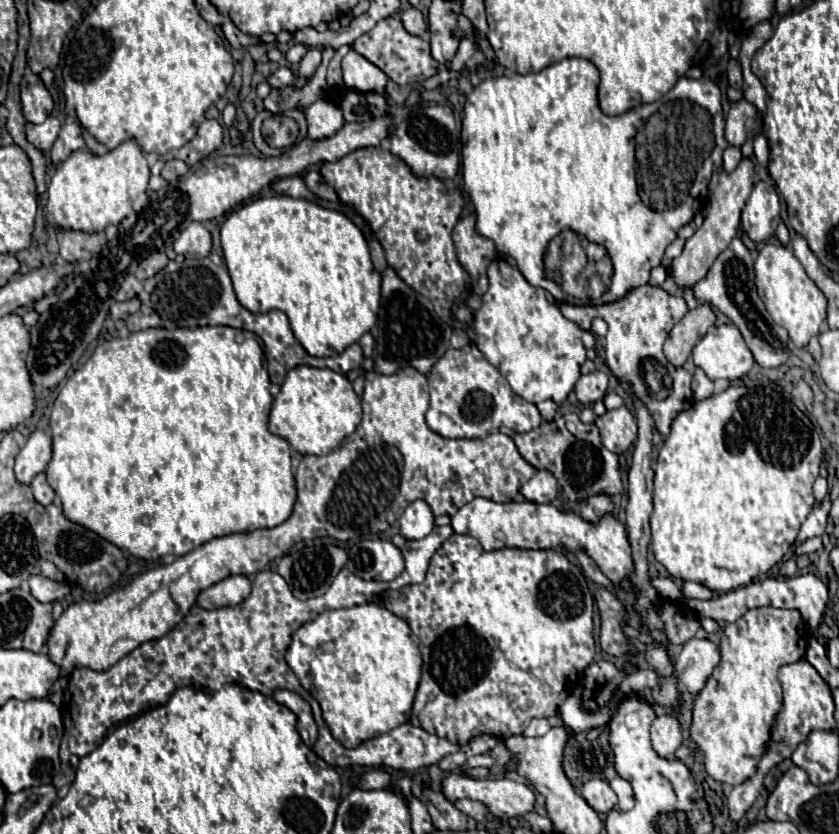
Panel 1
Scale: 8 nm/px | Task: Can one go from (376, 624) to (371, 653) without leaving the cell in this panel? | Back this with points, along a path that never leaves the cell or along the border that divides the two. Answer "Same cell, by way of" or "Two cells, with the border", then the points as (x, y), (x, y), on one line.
Same cell, by way of (376, 639)

